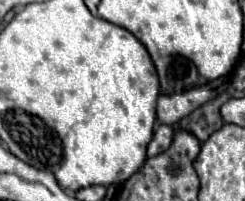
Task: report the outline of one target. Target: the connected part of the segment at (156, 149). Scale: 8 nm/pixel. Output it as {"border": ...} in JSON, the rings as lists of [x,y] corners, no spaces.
{"border":[[[160,124],[154,132],[154,138],[152,138],[150,146],[148,146],[148,156],[156,156],[156,154],[166,152],[172,140],[174,140],[174,128],[166,126],[166,124]]]}

